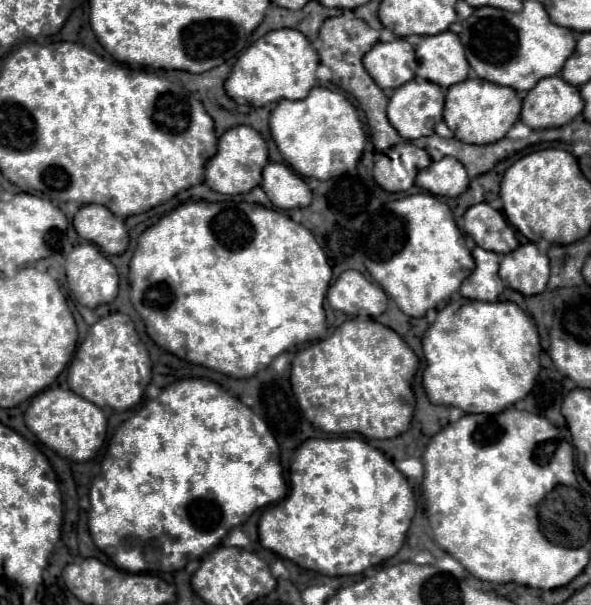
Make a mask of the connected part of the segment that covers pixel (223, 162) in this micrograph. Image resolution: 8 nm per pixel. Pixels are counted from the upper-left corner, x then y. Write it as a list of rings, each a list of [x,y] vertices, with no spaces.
[[[239,125],[221,135],[217,153],[205,165],[205,183],[213,191],[225,195],[247,193],[261,183],[261,171],[265,165],[267,165],[267,145],[263,137],[253,127]]]

